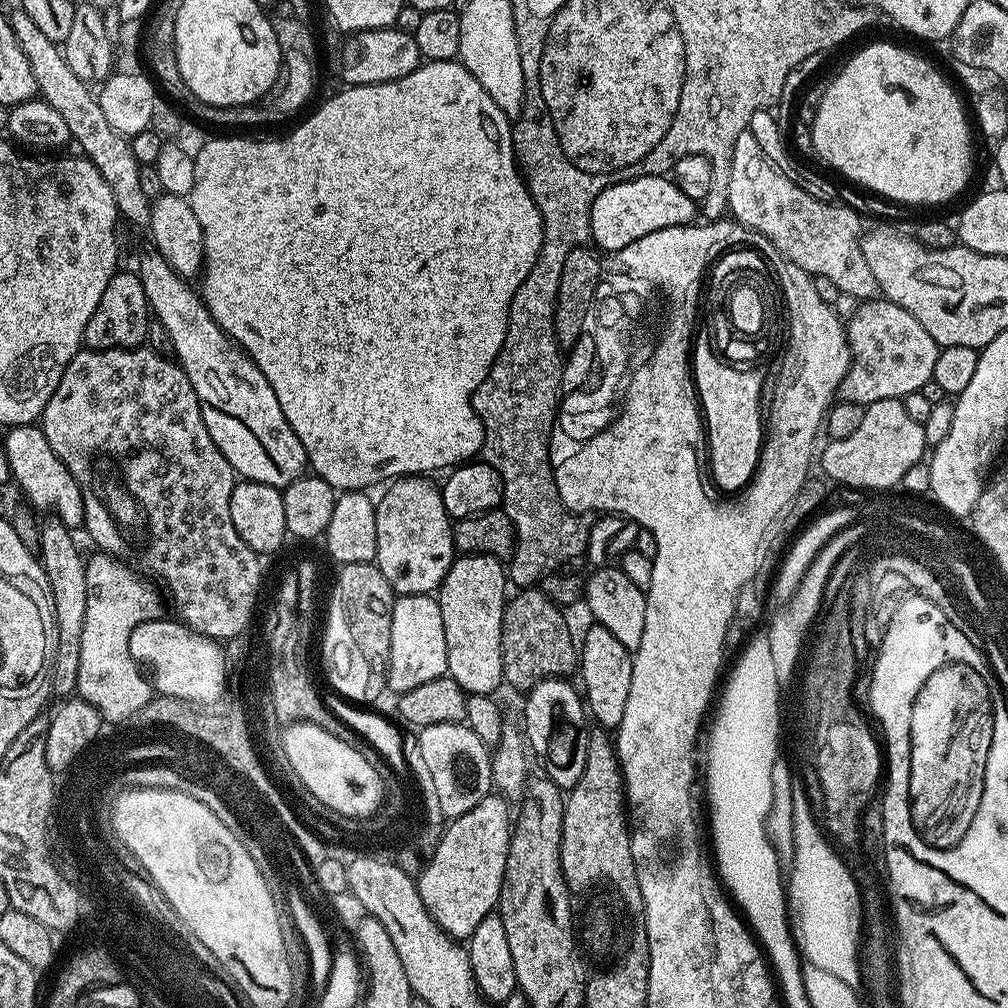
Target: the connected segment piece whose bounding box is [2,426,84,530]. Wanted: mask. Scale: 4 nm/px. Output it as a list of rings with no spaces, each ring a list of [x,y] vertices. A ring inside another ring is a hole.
[[[12,426],[7,429],[8,437],[2,444],[2,451],[8,455],[8,470],[11,479],[16,480],[24,496],[33,504],[37,513],[53,512],[55,519],[69,530],[79,529],[84,523],[84,503],[78,482],[66,470],[63,461],[54,454],[46,434],[40,426]]]

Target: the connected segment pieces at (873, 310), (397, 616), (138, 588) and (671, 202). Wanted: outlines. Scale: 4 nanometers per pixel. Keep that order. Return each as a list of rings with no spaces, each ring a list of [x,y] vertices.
[[[864,302],[846,324],[848,342],[854,359],[848,374],[841,383],[839,395],[855,404],[869,405],[883,400],[898,400],[911,392],[921,391],[931,381],[934,362],[938,362],[940,345],[934,342],[914,318],[897,304]]]
[[[435,595],[396,596],[396,605],[392,607],[392,625],[390,626],[390,654],[388,655],[388,678],[386,681],[393,693],[414,690],[422,682],[445,675],[446,634],[442,626],[440,601]]]
[[[107,554],[95,555],[96,556],[92,557],[89,555],[84,566],[84,569],[86,570],[86,590],[88,593],[86,594],[86,622],[82,626],[82,655],[78,661],[78,682],[76,683],[76,692],[86,695],[87,698],[94,700],[96,704],[100,705],[100,708],[103,708],[104,713],[107,713],[107,716],[113,718],[124,717],[128,716],[130,712],[135,712],[136,708],[140,707],[144,704],[145,700],[148,699],[148,688],[145,687],[148,680],[145,679],[143,675],[140,676],[140,672],[142,672],[141,665],[137,664],[134,657],[130,654],[130,646],[128,645],[130,642],[130,634],[138,625],[140,625],[141,617],[147,613],[144,611],[148,608],[148,596],[144,593],[143,586],[132,577],[131,572],[126,569],[128,567],[121,563],[121,561]]]
[[[641,174],[631,178],[612,182],[592,203],[592,234],[597,249],[605,248],[609,254],[622,251],[630,242],[642,238],[646,234],[654,234],[654,230],[666,230],[679,224],[693,223],[692,216],[698,208],[697,201],[686,198],[682,190],[678,190],[676,181],[668,176],[649,176]]]

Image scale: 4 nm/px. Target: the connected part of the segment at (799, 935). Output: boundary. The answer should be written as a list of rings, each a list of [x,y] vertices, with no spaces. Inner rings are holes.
[[[798,806],[792,813],[794,841],[800,844],[800,868],[793,870],[786,884],[790,916],[794,921],[794,939],[803,959],[811,967],[826,970],[826,974],[834,974],[836,980],[859,985],[861,934],[855,928],[862,905],[853,872],[840,859],[837,849],[825,848],[824,841],[813,828],[808,812]]]

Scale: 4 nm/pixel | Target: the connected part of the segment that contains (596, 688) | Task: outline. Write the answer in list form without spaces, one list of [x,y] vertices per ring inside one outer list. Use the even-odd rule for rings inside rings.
[[[595,622],[589,625],[584,641],[581,639],[578,644],[578,672],[584,675],[582,696],[591,719],[605,730],[615,730],[620,727],[622,714],[626,714],[626,698],[630,698],[633,653],[606,626]]]

